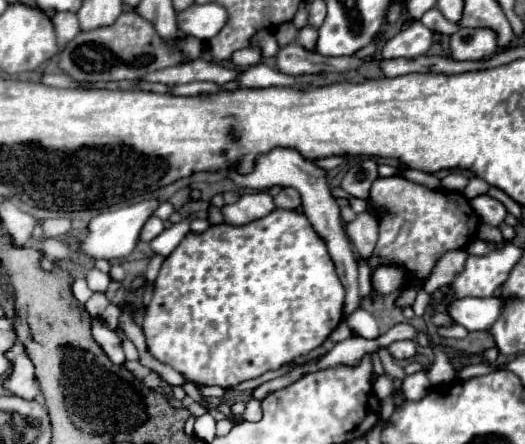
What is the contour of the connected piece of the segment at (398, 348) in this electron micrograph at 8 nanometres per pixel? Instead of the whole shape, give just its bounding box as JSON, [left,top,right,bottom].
[388,340,416,360]

